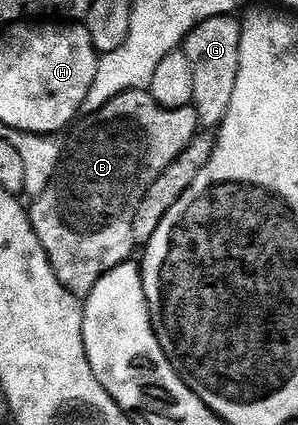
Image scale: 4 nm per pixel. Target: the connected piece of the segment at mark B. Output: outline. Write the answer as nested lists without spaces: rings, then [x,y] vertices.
[[[148,90],[123,92],[115,96],[115,100],[103,104],[103,108],[94,114],[85,114],[83,120],[85,122],[78,121],[68,131],[69,139],[64,139],[55,176],[51,176],[47,188],[39,197],[32,199],[28,207],[35,236],[39,236],[43,252],[47,252],[55,276],[59,276],[59,284],[82,300],[89,297],[95,284],[99,284],[99,280],[107,276],[111,268],[134,257],[133,221],[143,196],[147,196],[151,184],[159,180],[164,170],[199,133],[199,119],[192,106],[163,108],[163,104],[154,100]]]

